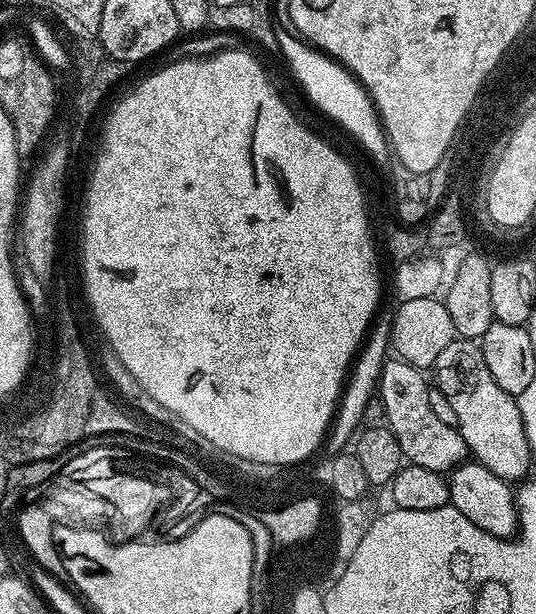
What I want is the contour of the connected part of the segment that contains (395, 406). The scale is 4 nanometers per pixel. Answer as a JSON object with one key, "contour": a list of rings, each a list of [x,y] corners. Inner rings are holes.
{"contour":[[[400,359],[386,360],[382,368],[379,396],[387,415],[387,428],[399,439],[401,456],[410,465],[427,467],[427,471],[445,475],[470,456],[467,443],[456,426],[448,426],[431,411],[426,374]]]}

